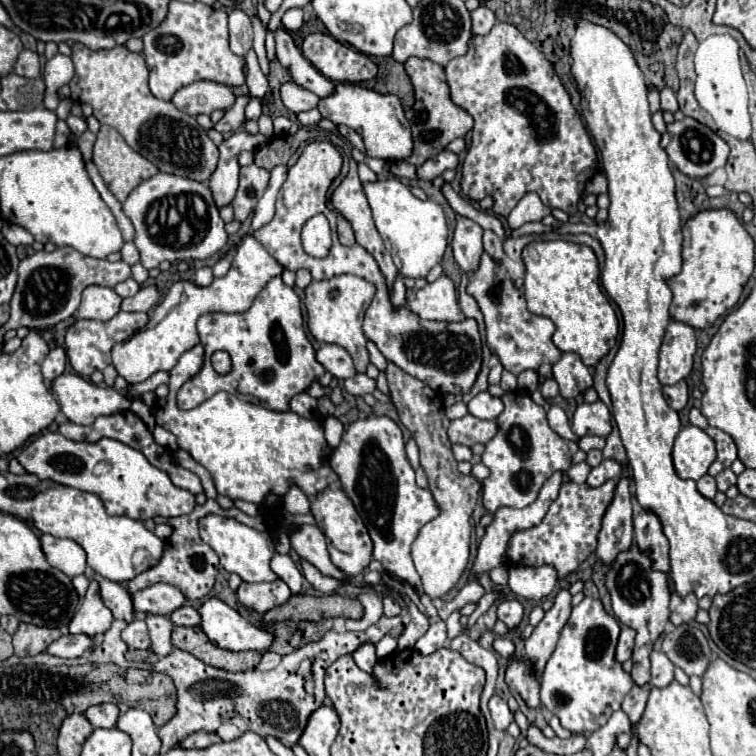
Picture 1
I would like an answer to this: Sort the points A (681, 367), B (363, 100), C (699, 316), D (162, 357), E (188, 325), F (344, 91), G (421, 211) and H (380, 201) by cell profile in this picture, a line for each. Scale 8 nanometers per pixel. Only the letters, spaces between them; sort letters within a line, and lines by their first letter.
A
B F
C
D E
G H

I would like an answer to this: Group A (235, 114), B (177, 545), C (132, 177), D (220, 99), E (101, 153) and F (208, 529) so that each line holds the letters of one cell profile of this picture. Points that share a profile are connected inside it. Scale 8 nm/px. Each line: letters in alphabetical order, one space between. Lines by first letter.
A
B
C E
D
F

